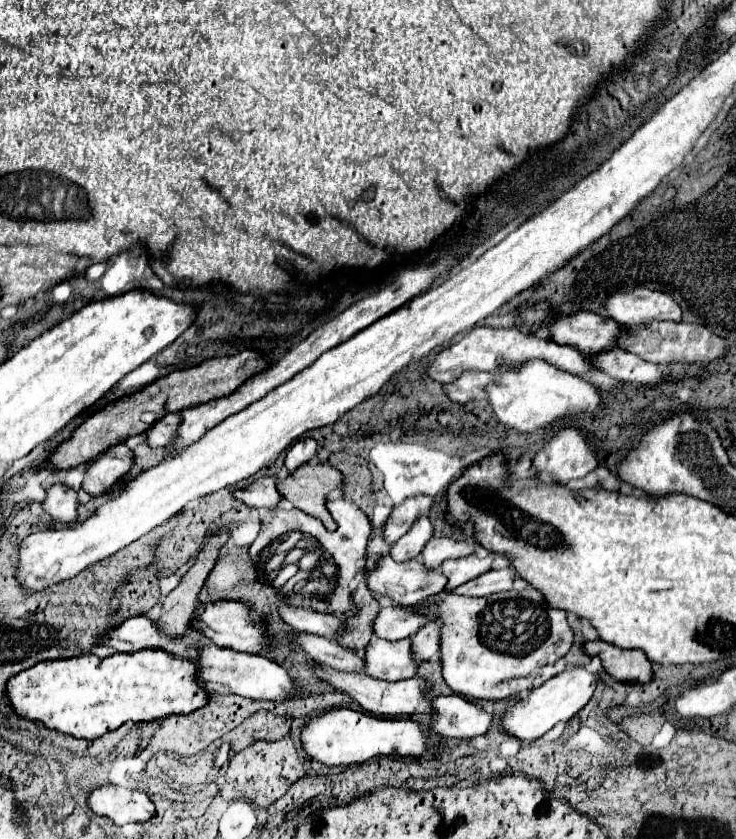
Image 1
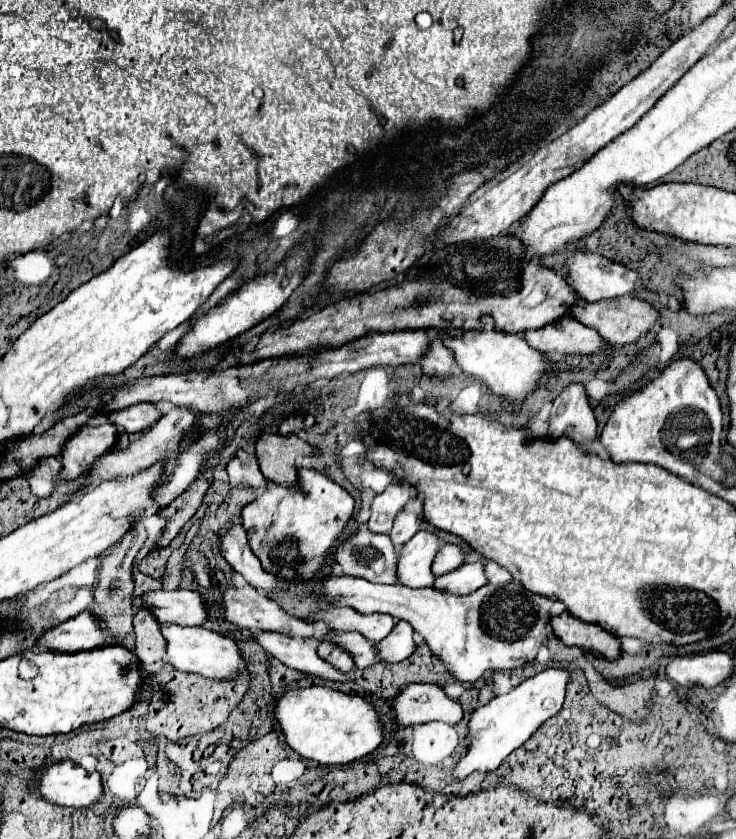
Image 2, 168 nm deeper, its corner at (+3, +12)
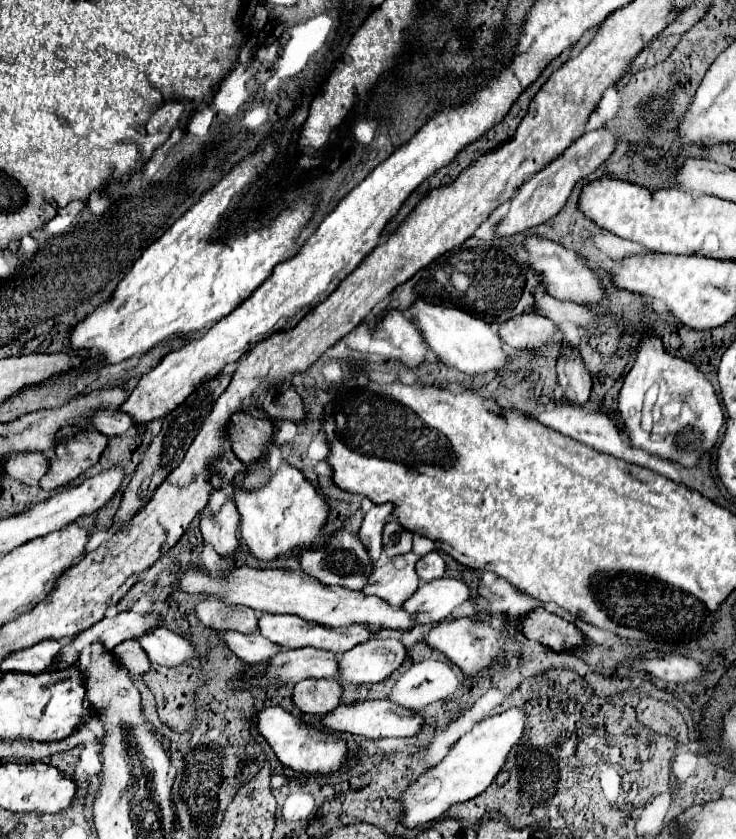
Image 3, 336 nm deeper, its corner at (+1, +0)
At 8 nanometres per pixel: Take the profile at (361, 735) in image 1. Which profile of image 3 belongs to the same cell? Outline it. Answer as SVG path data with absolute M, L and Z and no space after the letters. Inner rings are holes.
M267 707L267 709L259 711L257 713L257 731L259 731L259 735L265 737L271 751L275 753L275 757L283 765L287 765L295 771L331 773L331 771L341 769L349 757L347 743L343 739L339 739L337 735L331 735L327 731L319 731L317 727L305 723L301 717L291 715L289 711L281 709L281 707Z

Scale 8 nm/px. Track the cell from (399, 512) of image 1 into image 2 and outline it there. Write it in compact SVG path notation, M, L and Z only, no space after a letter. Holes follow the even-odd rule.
M399 481L399 483L393 483L389 485L383 493L379 493L375 499L373 499L373 505L371 505L371 519L369 519L369 529L373 533L389 533L391 527L393 527L393 521L395 521L395 515L405 507L405 503L415 497L417 491L413 485L405 483L405 481Z

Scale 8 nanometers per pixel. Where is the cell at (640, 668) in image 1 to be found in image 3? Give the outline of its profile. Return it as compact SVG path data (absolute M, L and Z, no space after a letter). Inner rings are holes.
M543 607L533 609L521 617L521 633L527 639L535 639L555 651L569 651L585 641L583 633L577 631L575 625L567 623L555 613L545 611Z

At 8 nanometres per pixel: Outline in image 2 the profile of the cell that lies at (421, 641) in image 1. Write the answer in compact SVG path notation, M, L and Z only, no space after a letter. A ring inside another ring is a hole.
M399 621L395 625L395 629L383 641L377 643L377 651L379 651L381 659L387 661L387 663L397 663L397 661L411 657L415 647L417 645L413 643L411 625L403 623L403 621Z

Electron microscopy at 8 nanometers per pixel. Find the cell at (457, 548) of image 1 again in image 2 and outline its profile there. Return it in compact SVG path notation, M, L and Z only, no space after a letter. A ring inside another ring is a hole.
M419 531L411 541L407 541L397 563L399 583L407 587L431 587L435 575L429 571L441 545L443 541L431 531Z

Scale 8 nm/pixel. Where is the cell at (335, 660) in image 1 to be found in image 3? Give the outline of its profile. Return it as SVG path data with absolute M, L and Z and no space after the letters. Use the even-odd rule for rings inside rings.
M205 599L195 607L197 619L215 631L235 629L239 633L253 633L257 631L257 613L245 605L227 607L217 599Z

